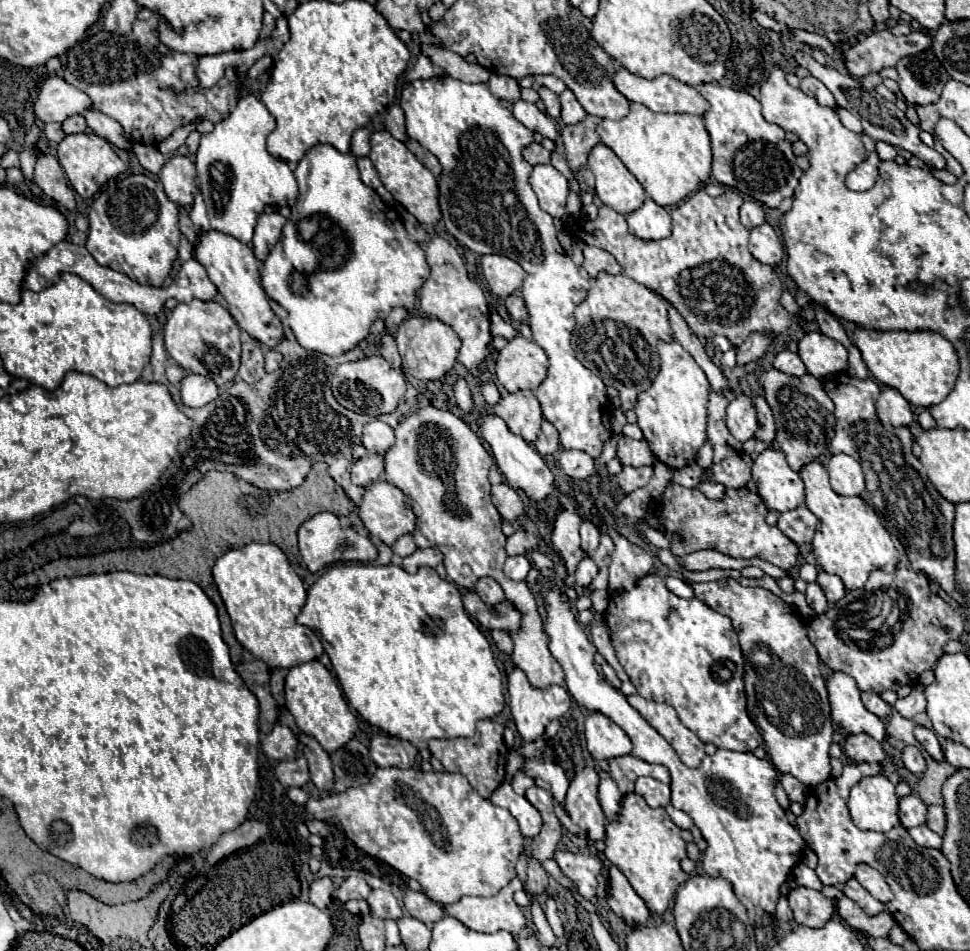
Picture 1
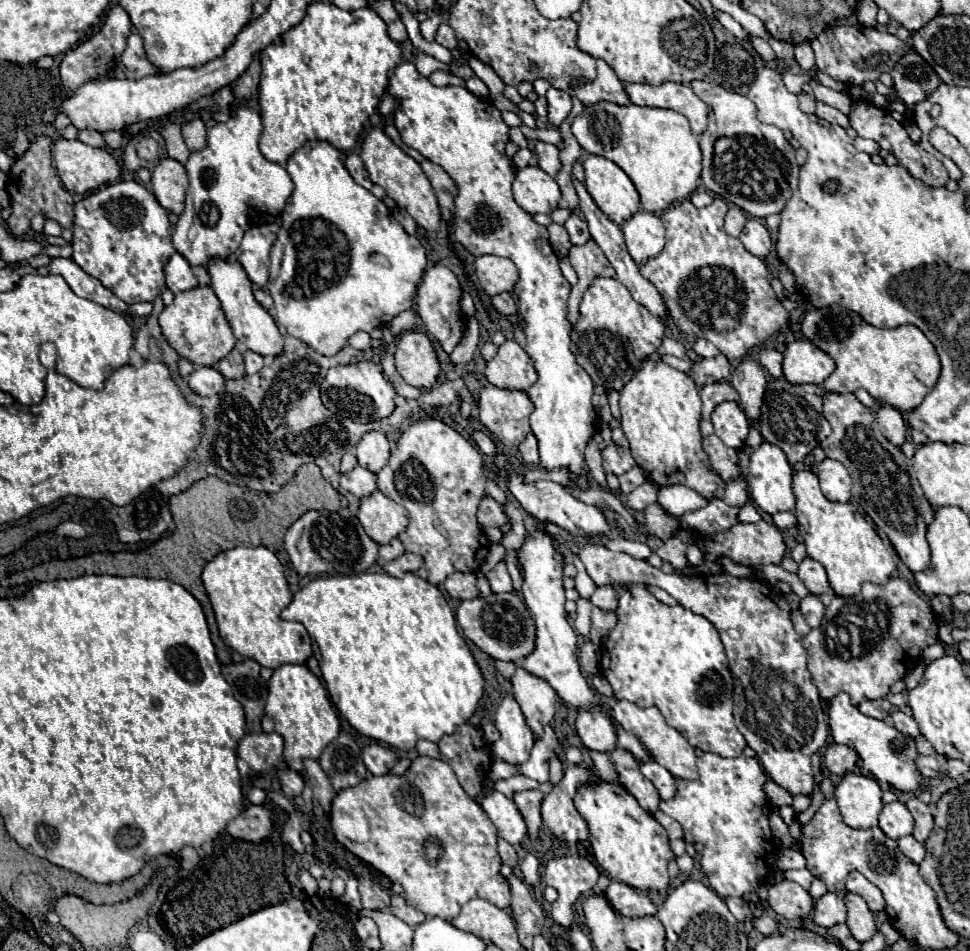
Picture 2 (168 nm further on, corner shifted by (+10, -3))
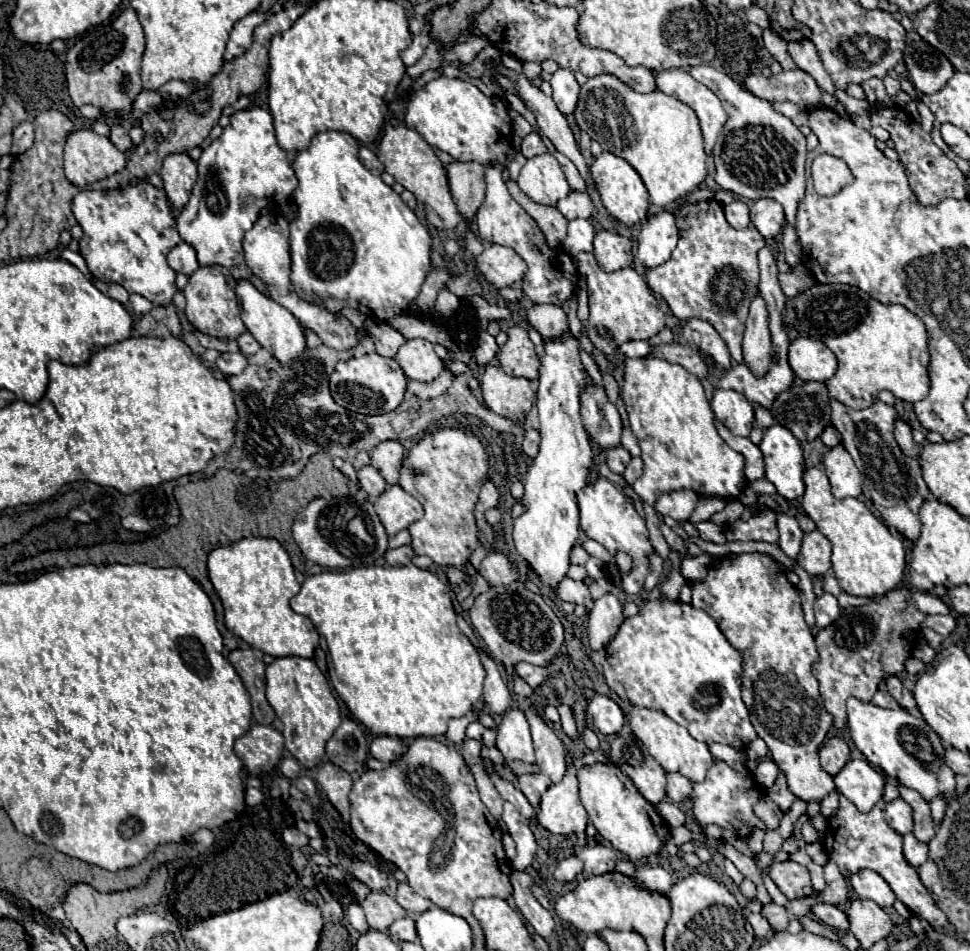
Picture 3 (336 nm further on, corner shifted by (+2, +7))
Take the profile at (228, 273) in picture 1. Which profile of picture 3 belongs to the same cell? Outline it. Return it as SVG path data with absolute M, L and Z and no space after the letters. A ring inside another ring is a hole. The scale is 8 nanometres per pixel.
M249 280L239 282L237 288L235 288L235 294L237 294L237 300L239 300L241 308L243 308L241 318L243 318L245 326L247 326L247 330L253 334L253 338L265 350L269 350L283 366L289 366L295 358L301 358L303 356L303 352L307 348L303 326L297 322L297 318L287 308L283 308L275 300L267 298L265 294L261 294Z

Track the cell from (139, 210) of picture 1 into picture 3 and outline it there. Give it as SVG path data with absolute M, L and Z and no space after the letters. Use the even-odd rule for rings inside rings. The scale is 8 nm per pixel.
M145 180L131 184L127 190L111 190L111 192L85 190L75 196L73 214L83 228L83 238L79 240L79 254L85 258L89 270L93 272L93 276L97 280L117 282L129 294L141 294L147 300L151 300L155 306L171 304L171 300L177 292L177 286L175 286L177 272L169 268L165 256L173 246L177 246L183 240L175 228L175 218L167 204L169 202L167 202L163 188L155 188L151 182L145 182Z

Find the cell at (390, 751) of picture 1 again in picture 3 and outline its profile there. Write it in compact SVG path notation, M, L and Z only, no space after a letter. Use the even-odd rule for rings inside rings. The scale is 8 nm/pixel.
M377 736L371 744L369 744L369 752L373 758L377 758L379 762L391 764L395 762L401 754L403 754L403 744L399 738L391 738L391 736Z

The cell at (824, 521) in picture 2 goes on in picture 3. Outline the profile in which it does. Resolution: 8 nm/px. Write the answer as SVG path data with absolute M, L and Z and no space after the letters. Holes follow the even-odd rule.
M809 468L805 470L805 494L801 498L801 508L817 524L817 530L823 532L831 544L831 564L835 578L843 592L851 596L883 596L885 592L897 588L905 572L905 546L895 538L889 528L873 516L873 512L857 498L837 500L831 494L831 486L823 470Z

